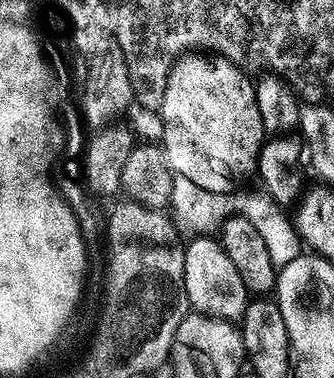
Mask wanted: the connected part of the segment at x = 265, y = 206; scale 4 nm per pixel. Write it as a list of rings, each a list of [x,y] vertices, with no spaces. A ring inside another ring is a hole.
[[[177,187],[173,190],[172,204],[176,207],[177,213],[181,217],[217,217],[224,219],[230,215],[247,217],[255,219],[255,224],[259,235],[263,235],[263,243],[267,243],[267,251],[275,263],[286,265],[291,263],[291,259],[300,257],[303,252],[303,242],[294,229],[292,224],[287,225],[280,213],[281,209],[268,193],[258,191],[258,193],[245,193],[238,191],[236,193],[208,193],[202,189],[192,187]]]

